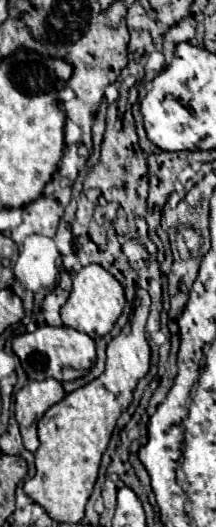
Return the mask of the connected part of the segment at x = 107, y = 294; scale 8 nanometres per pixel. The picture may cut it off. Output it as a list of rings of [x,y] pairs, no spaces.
[[[90,264],[84,266],[78,274],[74,274],[72,278],[72,292],[70,298],[66,302],[66,306],[62,308],[62,322],[68,328],[74,328],[78,332],[88,334],[90,338],[98,338],[98,336],[106,336],[114,322],[118,320],[118,316],[124,310],[126,298],[124,298],[124,288],[122,284],[102,266],[98,264]]]

